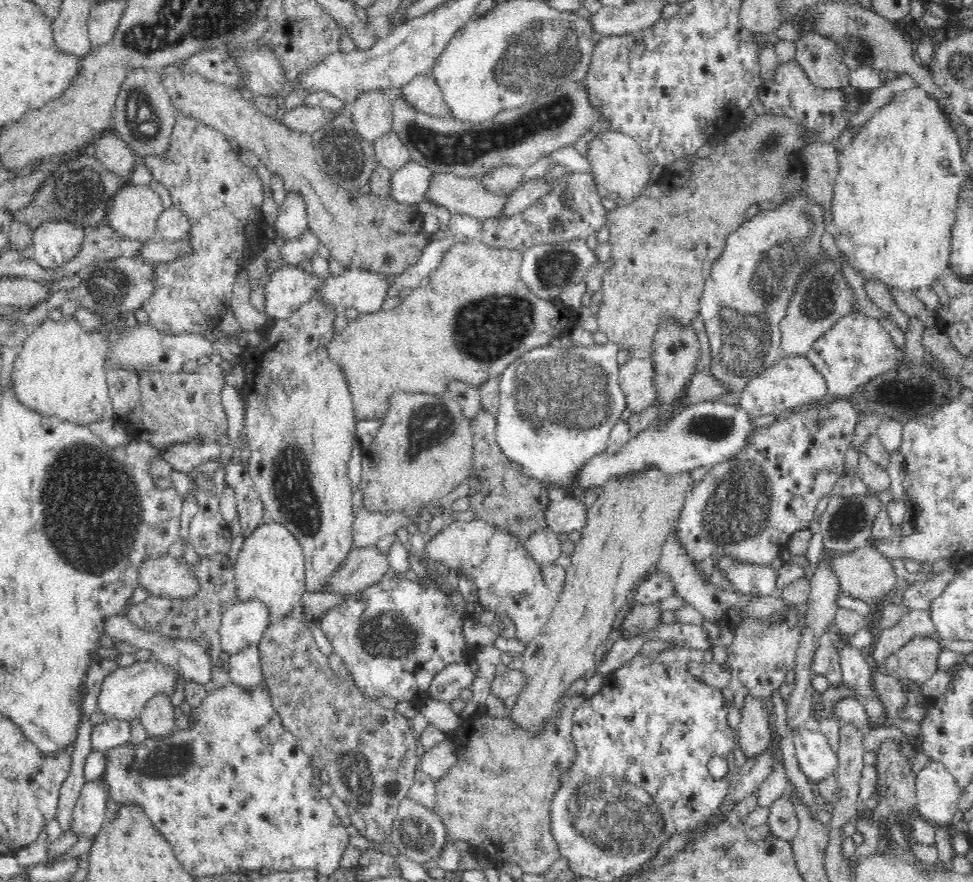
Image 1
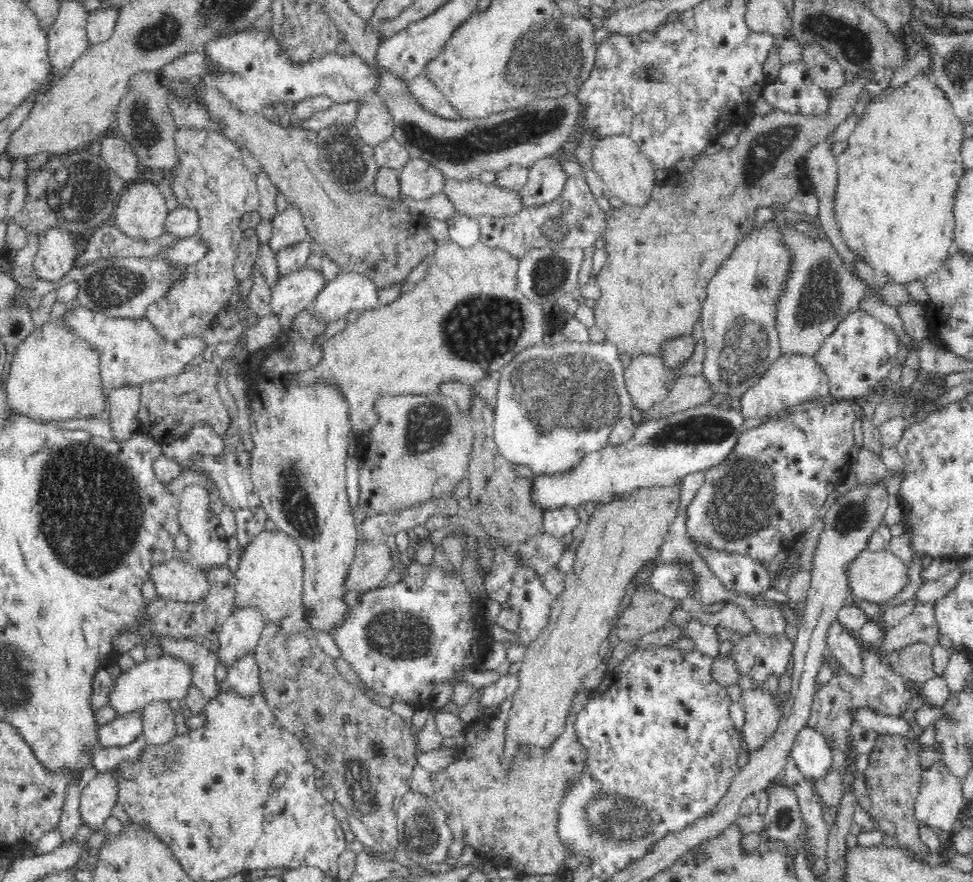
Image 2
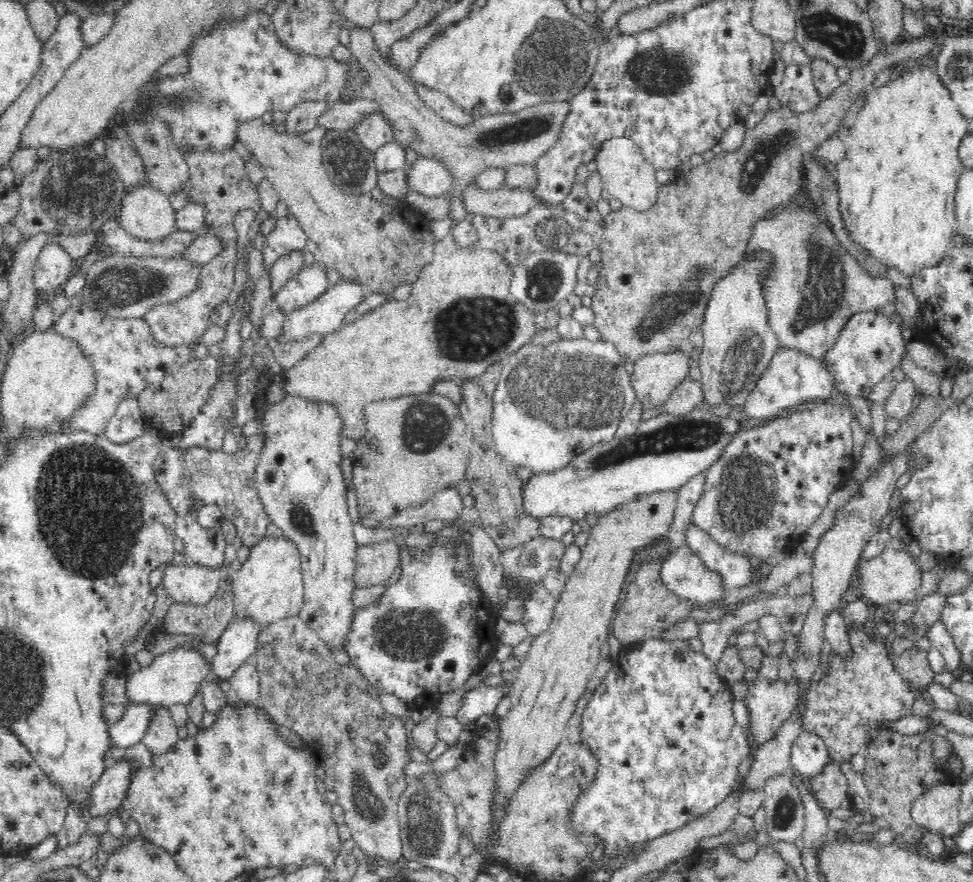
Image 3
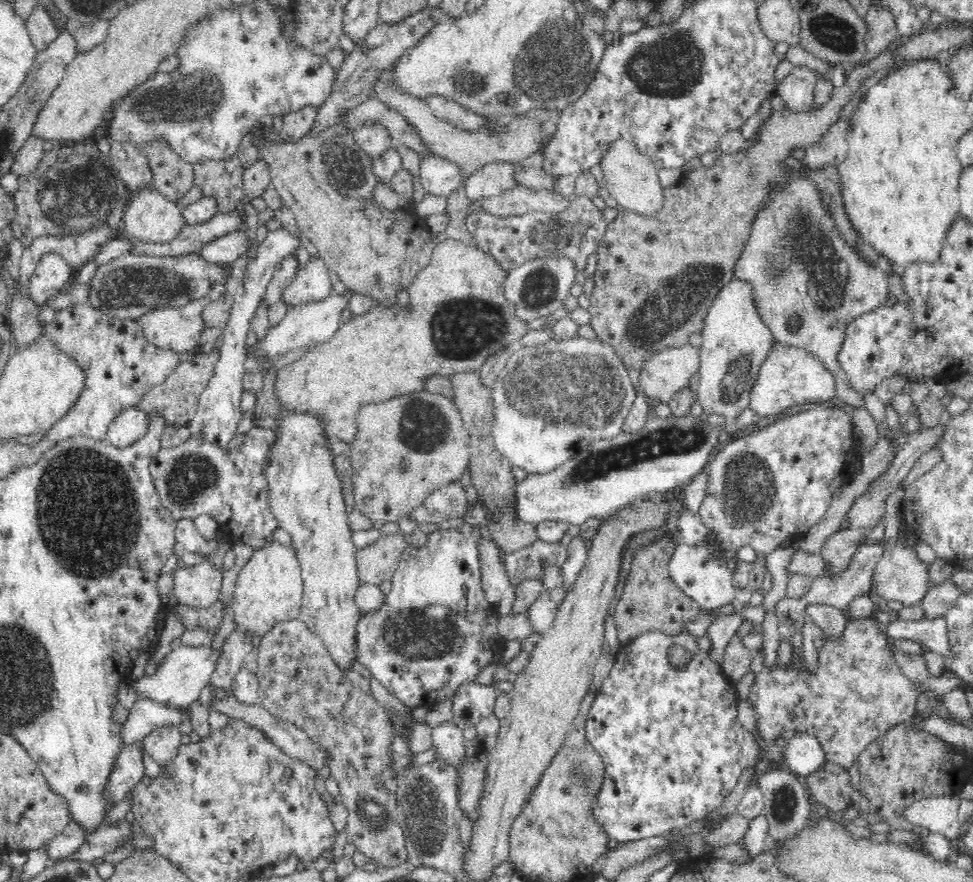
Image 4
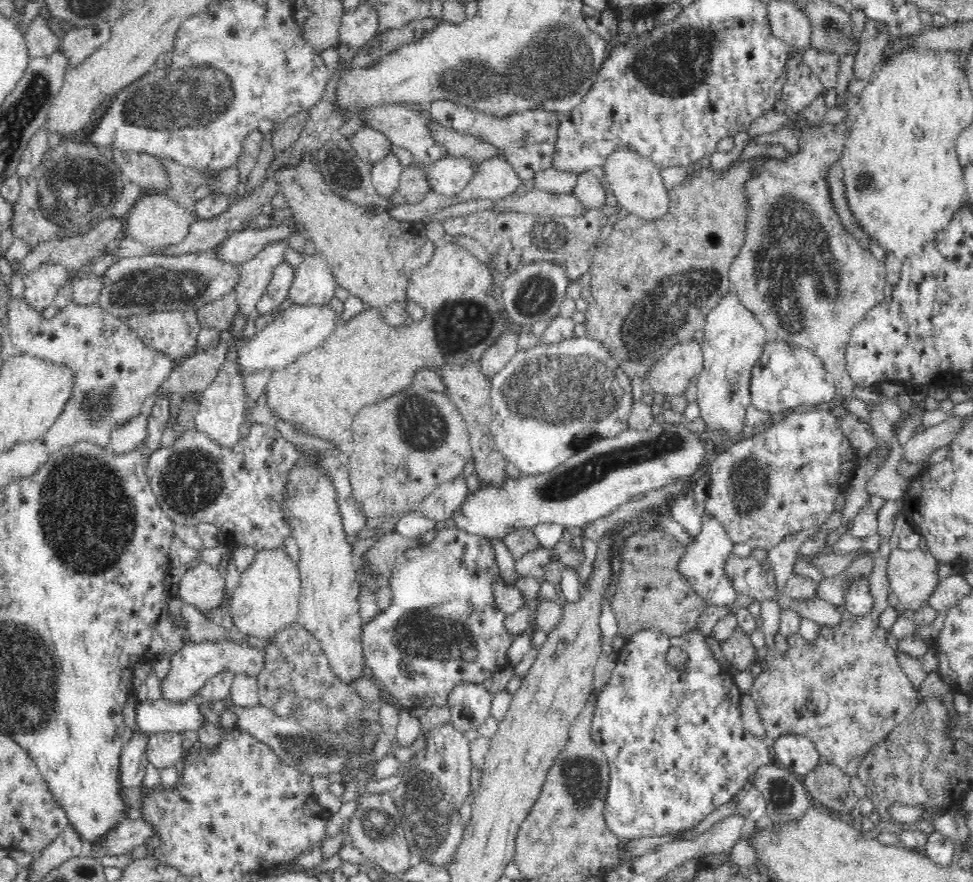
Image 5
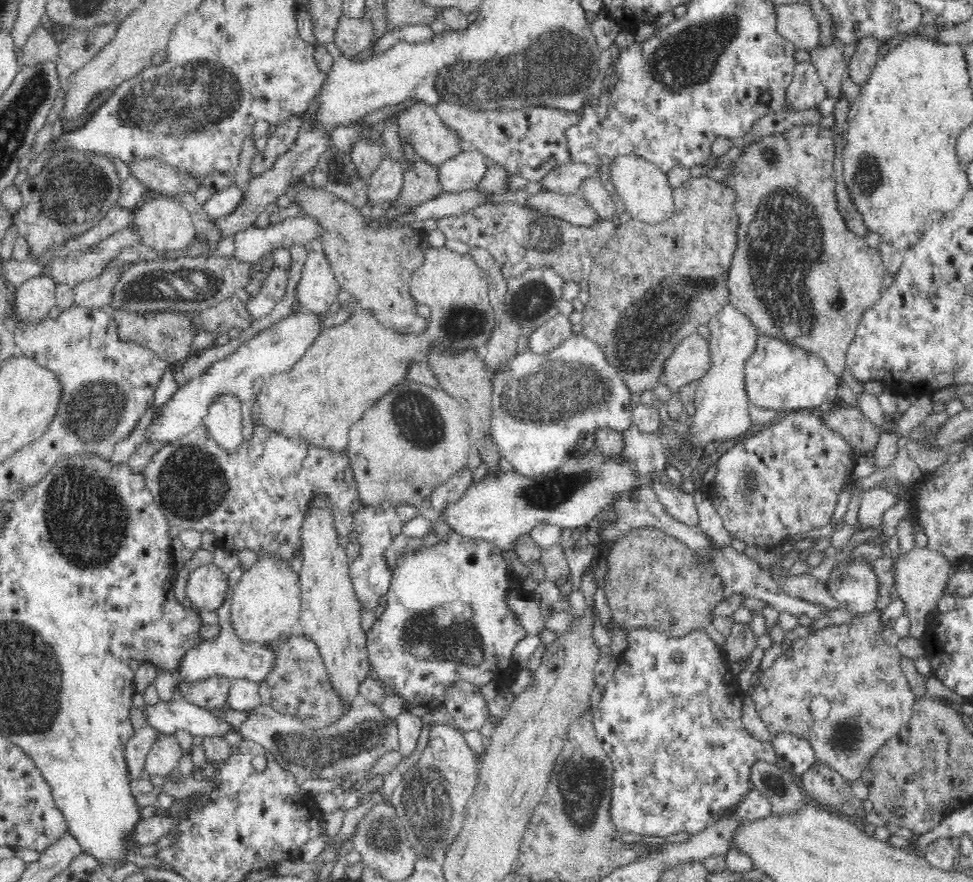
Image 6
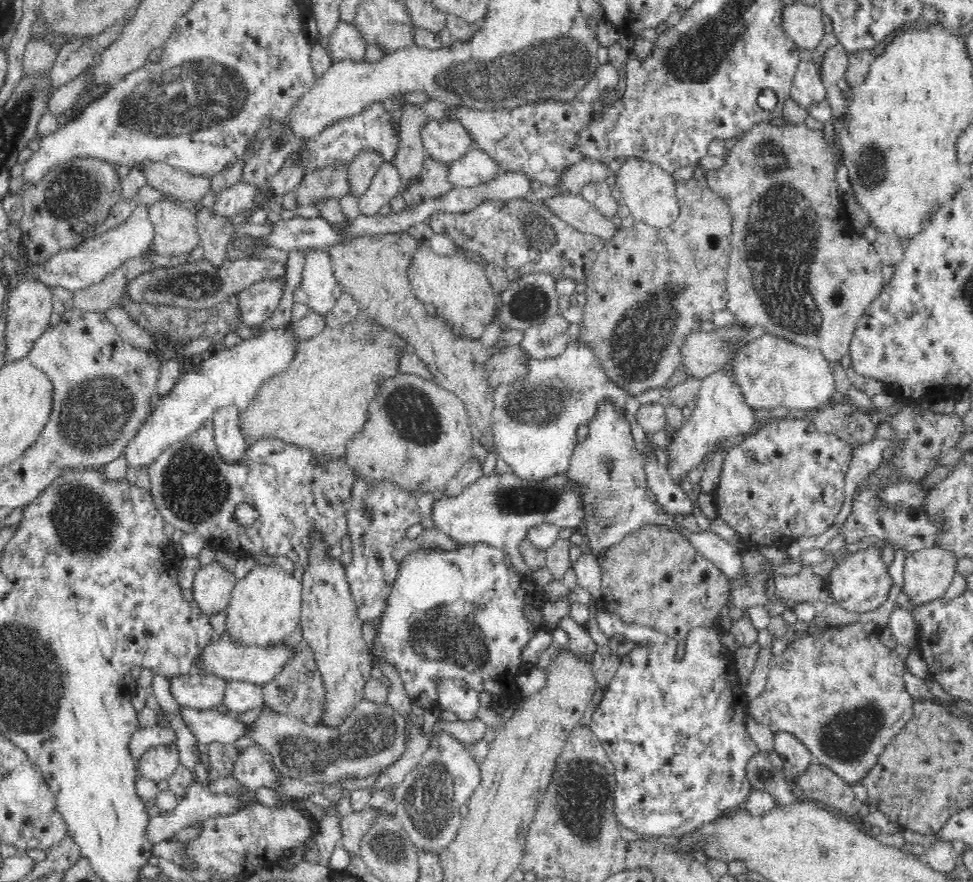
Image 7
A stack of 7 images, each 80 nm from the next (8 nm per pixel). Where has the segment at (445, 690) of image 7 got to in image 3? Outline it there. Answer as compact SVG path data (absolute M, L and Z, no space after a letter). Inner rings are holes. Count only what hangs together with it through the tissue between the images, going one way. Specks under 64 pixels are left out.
M511 683L505 686L491 687L490 685L479 684L472 690L466 691L464 704L460 707L456 718L463 725L475 722L483 715L493 715L498 702L504 699L511 691Z

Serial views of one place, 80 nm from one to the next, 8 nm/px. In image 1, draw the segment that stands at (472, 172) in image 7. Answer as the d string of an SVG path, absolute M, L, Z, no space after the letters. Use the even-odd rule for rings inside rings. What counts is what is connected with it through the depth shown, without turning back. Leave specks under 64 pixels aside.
M411 161L393 169L389 176L389 196L398 204L413 206L425 201L425 192L432 170Z

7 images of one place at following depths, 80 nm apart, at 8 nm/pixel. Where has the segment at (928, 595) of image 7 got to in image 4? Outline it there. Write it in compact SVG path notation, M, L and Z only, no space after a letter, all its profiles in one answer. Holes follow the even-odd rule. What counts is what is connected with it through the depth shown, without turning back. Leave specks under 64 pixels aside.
M900 543L889 544L884 548L881 559L876 562L871 570L870 596L879 601L883 606L896 600L903 606L912 606L920 603L922 597L930 588L928 575L929 566L918 558L916 550L901 546Z

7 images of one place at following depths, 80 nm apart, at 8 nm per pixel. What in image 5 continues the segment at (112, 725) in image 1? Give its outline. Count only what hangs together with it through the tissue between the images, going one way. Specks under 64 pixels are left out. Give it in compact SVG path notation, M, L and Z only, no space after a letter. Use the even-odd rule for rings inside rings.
M141 697L136 701L136 730L132 736L197 731L204 720L198 704L197 700L178 704L163 699L148 701Z

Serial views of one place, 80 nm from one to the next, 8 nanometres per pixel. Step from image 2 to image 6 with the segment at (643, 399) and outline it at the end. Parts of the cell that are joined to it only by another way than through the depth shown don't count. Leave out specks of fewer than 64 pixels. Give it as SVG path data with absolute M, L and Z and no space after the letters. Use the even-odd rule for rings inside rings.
M693 333L673 348L661 366L661 372L655 379L656 384L660 383L676 394L682 390L682 386L697 381L706 373L709 364L707 337Z

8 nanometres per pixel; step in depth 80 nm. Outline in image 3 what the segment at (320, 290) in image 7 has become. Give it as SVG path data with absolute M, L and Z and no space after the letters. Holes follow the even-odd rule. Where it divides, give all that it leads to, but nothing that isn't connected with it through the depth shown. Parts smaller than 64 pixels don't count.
M321 261L304 266L275 293L280 312L288 314L298 308L308 307L329 286L327 268Z

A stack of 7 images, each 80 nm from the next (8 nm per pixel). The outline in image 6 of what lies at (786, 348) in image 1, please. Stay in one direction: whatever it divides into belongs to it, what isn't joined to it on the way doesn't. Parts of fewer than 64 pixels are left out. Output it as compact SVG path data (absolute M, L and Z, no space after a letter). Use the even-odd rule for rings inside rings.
M801 124L792 126L790 130L782 134L770 134L762 138L760 142L754 142L752 146L746 146L742 149L742 154L733 161L732 172L726 178L724 183L730 183L736 195L736 211L739 214L740 227L738 230L738 249L736 250L730 272L728 271L727 284L729 289L729 303L736 305L748 316L748 319L759 328L762 335L774 337L790 343L791 345L803 348L806 352L815 353L838 380L842 380L844 366L846 365L846 354L851 340L854 338L855 330L863 314L870 308L874 307L884 294L882 286L884 285L884 276L886 270L883 264L881 254L876 249L870 248L866 239L860 238L854 232L847 229L844 217L840 215L840 209L836 202L836 180L833 177L833 159L836 152L836 144L832 137L832 131L823 128L819 124Z

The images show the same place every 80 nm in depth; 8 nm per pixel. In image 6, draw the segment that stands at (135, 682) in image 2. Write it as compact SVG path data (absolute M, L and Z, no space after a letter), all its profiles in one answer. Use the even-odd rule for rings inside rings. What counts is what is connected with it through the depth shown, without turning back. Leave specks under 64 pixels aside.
M242 566L233 567L233 571L228 574L228 590L224 596L224 604L217 610L220 630L216 637L212 639L200 640L200 642L189 648L180 657L175 668L175 682L173 690L180 693L184 686L194 686L210 677L226 677L229 679L248 679L259 683L264 680L266 673L273 665L273 652L267 644L258 642L243 641L231 627L232 588L237 584L244 572Z

